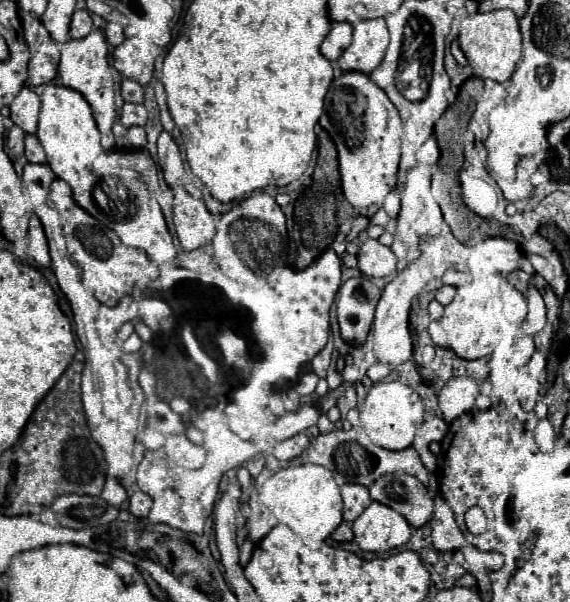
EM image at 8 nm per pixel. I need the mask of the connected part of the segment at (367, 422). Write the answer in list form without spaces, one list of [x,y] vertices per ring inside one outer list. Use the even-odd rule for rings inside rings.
[[[379,381],[369,389],[365,397],[361,409],[361,427],[367,431],[367,437],[373,443],[397,451],[413,445],[415,431],[423,423],[423,415],[425,415],[423,399],[409,385],[401,381]]]

